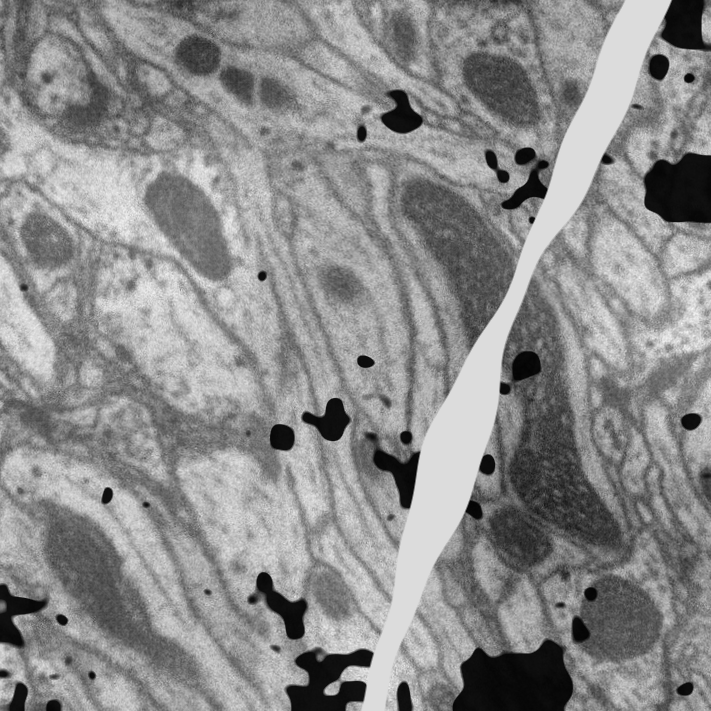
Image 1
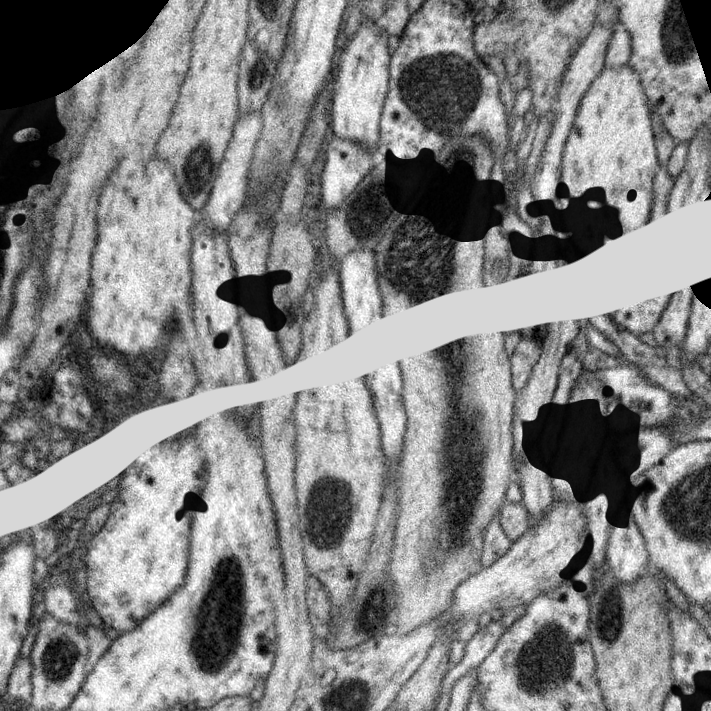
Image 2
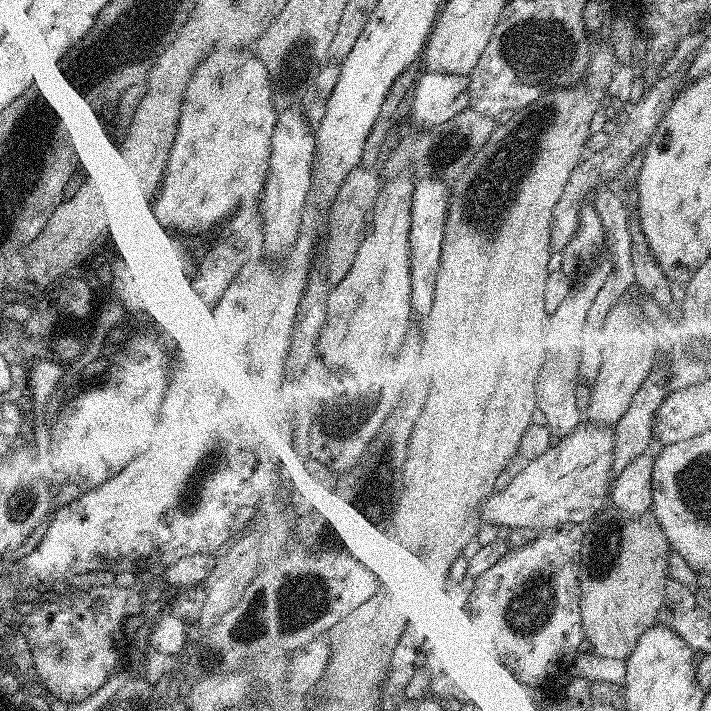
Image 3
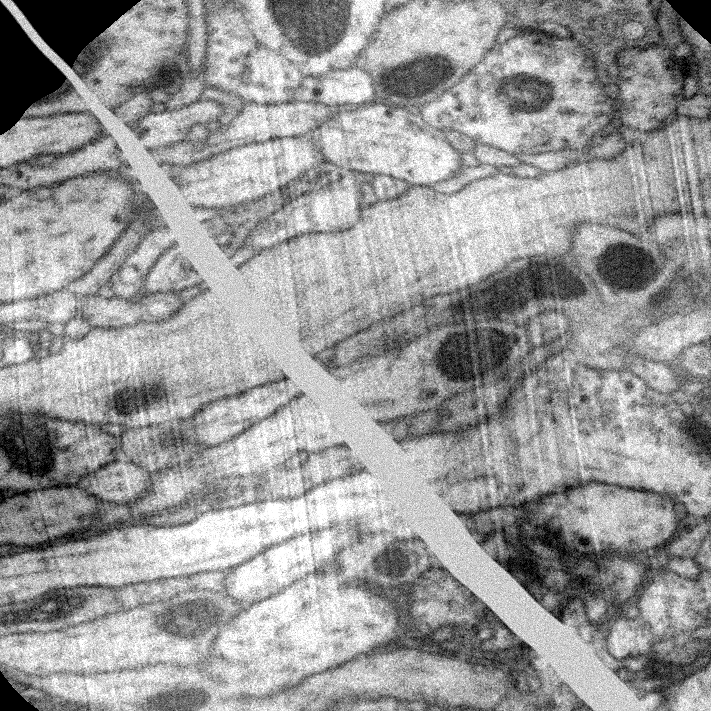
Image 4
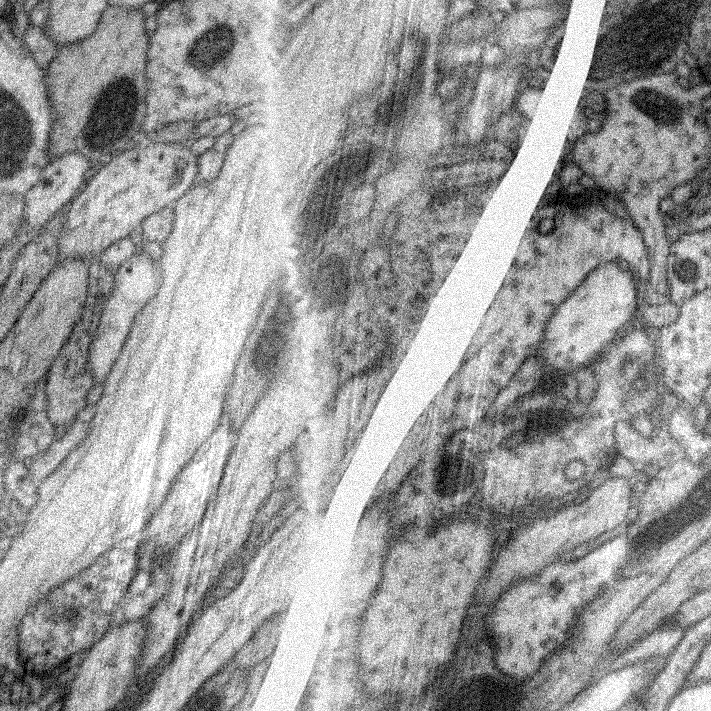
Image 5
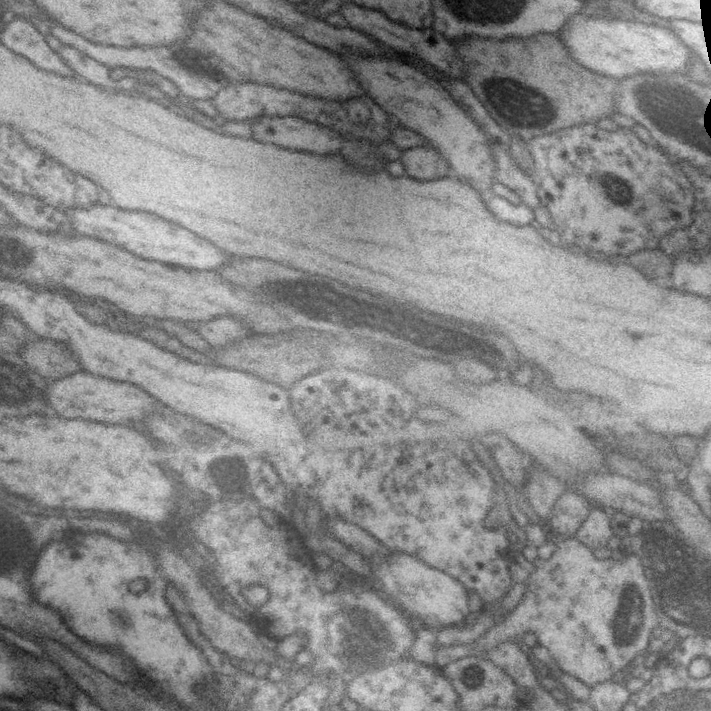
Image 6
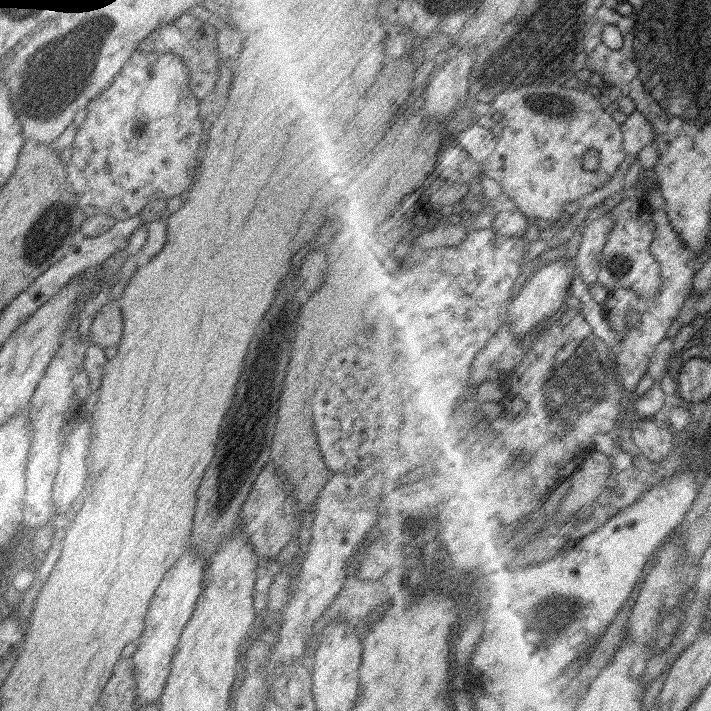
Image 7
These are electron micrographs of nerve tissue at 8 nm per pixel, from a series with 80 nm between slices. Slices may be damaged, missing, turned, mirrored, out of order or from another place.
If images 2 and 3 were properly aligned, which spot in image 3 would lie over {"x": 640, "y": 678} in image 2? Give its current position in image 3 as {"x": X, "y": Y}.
{"x": 619, "y": 619}

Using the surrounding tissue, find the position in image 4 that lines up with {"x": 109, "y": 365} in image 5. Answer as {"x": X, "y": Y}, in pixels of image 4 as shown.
{"x": 249, "y": 252}

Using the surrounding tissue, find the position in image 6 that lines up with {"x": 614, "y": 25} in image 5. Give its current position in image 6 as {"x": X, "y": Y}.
{"x": 699, "y": 555}

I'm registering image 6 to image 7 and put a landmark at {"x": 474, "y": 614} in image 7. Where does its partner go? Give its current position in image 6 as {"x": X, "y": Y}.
{"x": 140, "y": 532}

